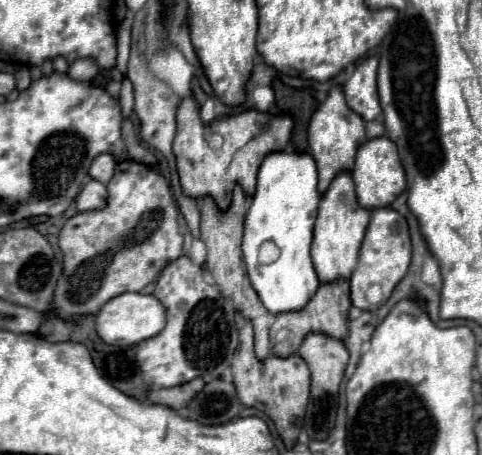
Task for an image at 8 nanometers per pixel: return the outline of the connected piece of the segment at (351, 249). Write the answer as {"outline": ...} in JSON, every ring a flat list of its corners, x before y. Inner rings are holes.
{"outline":[[341,173,335,177,335,181,329,185,327,193,321,197,319,203,319,215,315,221,315,231,313,231,313,247,311,247,311,257,313,257,313,267,319,277,319,283,327,283,327,279,349,279,351,271,357,267,357,257,359,257,359,247,369,223,369,211,359,207,355,189,353,189,353,179,349,173]]}

